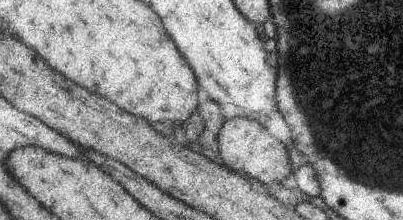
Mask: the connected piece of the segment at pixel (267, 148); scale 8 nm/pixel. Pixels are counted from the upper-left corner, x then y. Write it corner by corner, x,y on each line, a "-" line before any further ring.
233,117
227,119
218,126
217,133
216,139
221,162
223,162
225,167
229,168
231,171
249,176
249,178
255,178
255,180
264,183
265,186
272,185
273,187
278,187
280,185
278,181
283,180
292,171
287,147
271,135
267,128
261,125
255,118

